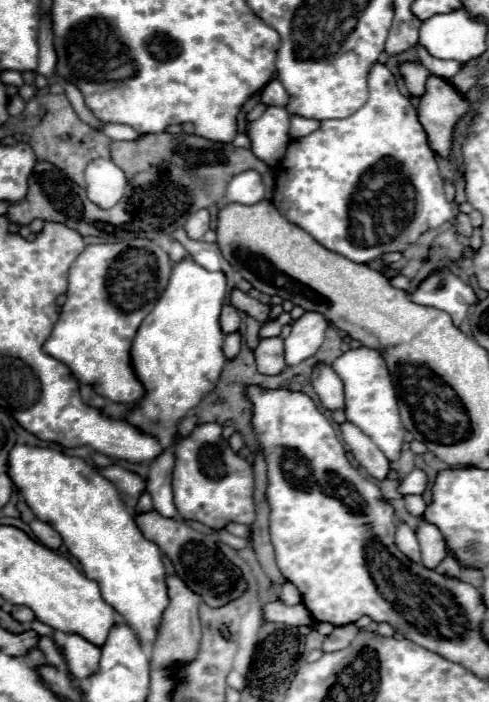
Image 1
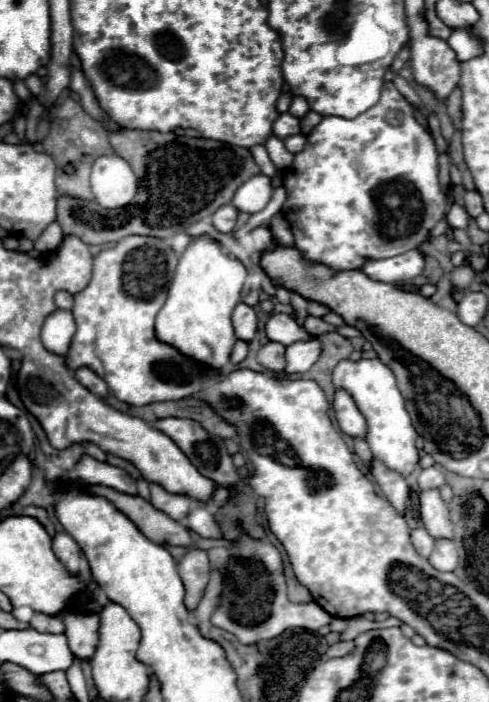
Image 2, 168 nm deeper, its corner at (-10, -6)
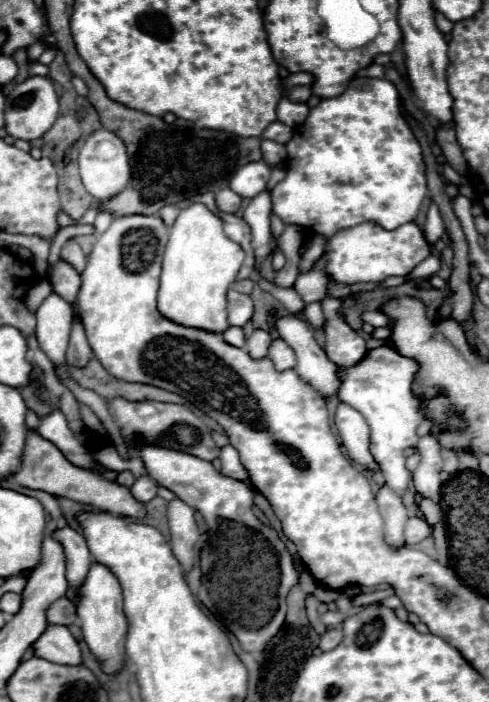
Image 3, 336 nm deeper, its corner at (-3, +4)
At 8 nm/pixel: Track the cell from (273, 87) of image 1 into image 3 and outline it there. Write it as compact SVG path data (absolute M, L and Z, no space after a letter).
M294 86L294 88L288 92L288 98L290 98L292 102L306 102L310 96L312 96L310 86Z

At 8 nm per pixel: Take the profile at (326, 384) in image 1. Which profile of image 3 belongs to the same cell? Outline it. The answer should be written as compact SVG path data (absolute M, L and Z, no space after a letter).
M340 404L336 410L336 428L348 456L354 462L358 462L368 472L380 470L374 456L370 454L370 428L360 412L348 408L348 404Z

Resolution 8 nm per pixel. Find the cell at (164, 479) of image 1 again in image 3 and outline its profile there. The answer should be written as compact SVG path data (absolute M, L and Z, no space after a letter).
M142 476L134 482L134 486L130 488L130 494L138 500L138 502L148 502L156 496L156 482L150 476Z

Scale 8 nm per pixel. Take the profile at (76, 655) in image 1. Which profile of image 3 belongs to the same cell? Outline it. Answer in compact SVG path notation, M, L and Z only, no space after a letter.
M70 526L54 530L52 536L64 548L66 568L68 568L66 576L68 576L68 582L70 582L70 594L68 596L74 600L72 588L76 588L76 584L80 584L80 580L84 580L84 572L88 572L88 564L92 562L92 554L88 550L86 538L80 532L76 532L74 528L70 528Z

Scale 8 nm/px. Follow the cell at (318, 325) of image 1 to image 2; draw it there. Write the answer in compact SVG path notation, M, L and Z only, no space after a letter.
M317 336L309 338L309 340L299 340L291 346L287 346L285 372L305 374L319 360L319 356L321 356L321 340Z

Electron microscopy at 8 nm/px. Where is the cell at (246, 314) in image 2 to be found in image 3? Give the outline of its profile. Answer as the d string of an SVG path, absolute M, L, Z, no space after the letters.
M236 290L228 292L228 322L230 326L244 326L252 318L254 306L250 296Z

